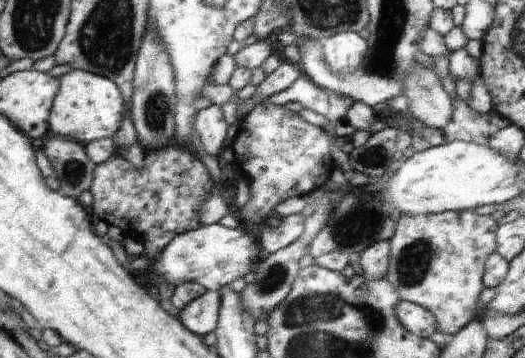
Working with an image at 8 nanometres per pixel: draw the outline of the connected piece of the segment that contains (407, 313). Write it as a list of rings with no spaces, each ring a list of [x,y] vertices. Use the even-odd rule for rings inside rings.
[[[400,301],[396,313],[405,330],[419,338],[427,339],[433,332],[437,331],[435,316],[429,310],[425,310],[423,306],[409,301]]]

